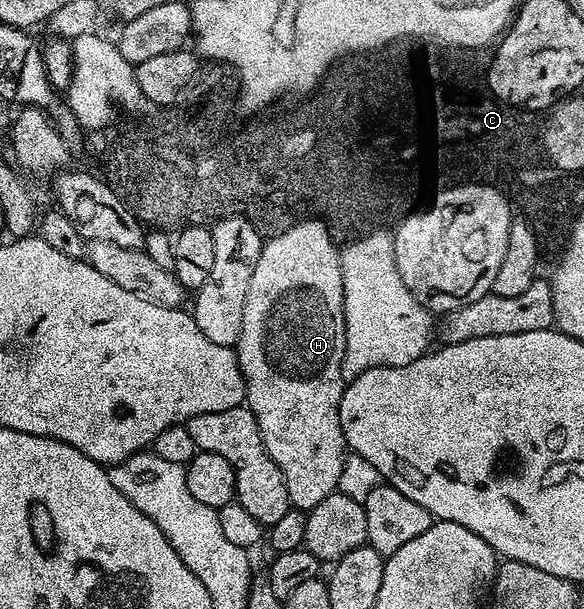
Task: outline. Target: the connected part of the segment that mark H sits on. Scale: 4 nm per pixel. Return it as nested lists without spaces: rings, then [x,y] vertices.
[[[307,219],[305,221],[296,221],[291,229],[286,229],[283,233],[278,233],[276,236],[269,238],[263,244],[260,251],[260,259],[256,259],[256,271],[252,271],[252,283],[248,283],[248,299],[244,299],[244,323],[240,323],[240,335],[238,336],[238,344],[236,352],[238,354],[238,366],[246,380],[246,399],[245,404],[252,411],[252,415],[256,419],[256,423],[260,427],[260,435],[264,447],[268,451],[268,455],[272,455],[272,463],[276,463],[276,467],[280,467],[280,475],[284,475],[284,483],[288,487],[288,499],[291,506],[295,509],[309,511],[312,507],[316,507],[316,503],[321,503],[323,499],[328,499],[328,495],[332,495],[340,483],[340,470],[344,468],[344,459],[347,455],[346,440],[344,439],[344,431],[340,427],[340,399],[342,392],[348,384],[347,378],[342,375],[342,364],[344,363],[344,351],[346,350],[346,324],[344,323],[344,279],[342,278],[342,259],[340,256],[339,246],[334,246],[332,242],[332,234],[326,228],[326,224],[317,219]]]

